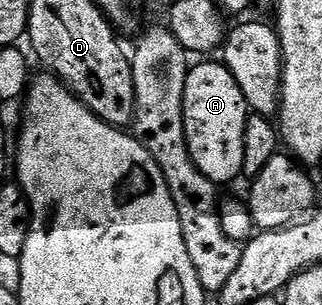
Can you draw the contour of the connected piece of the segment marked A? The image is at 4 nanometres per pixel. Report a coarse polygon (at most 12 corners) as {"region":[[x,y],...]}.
{"region":[[220,61],[190,69],[186,144],[222,184],[243,168],[251,116]]}

